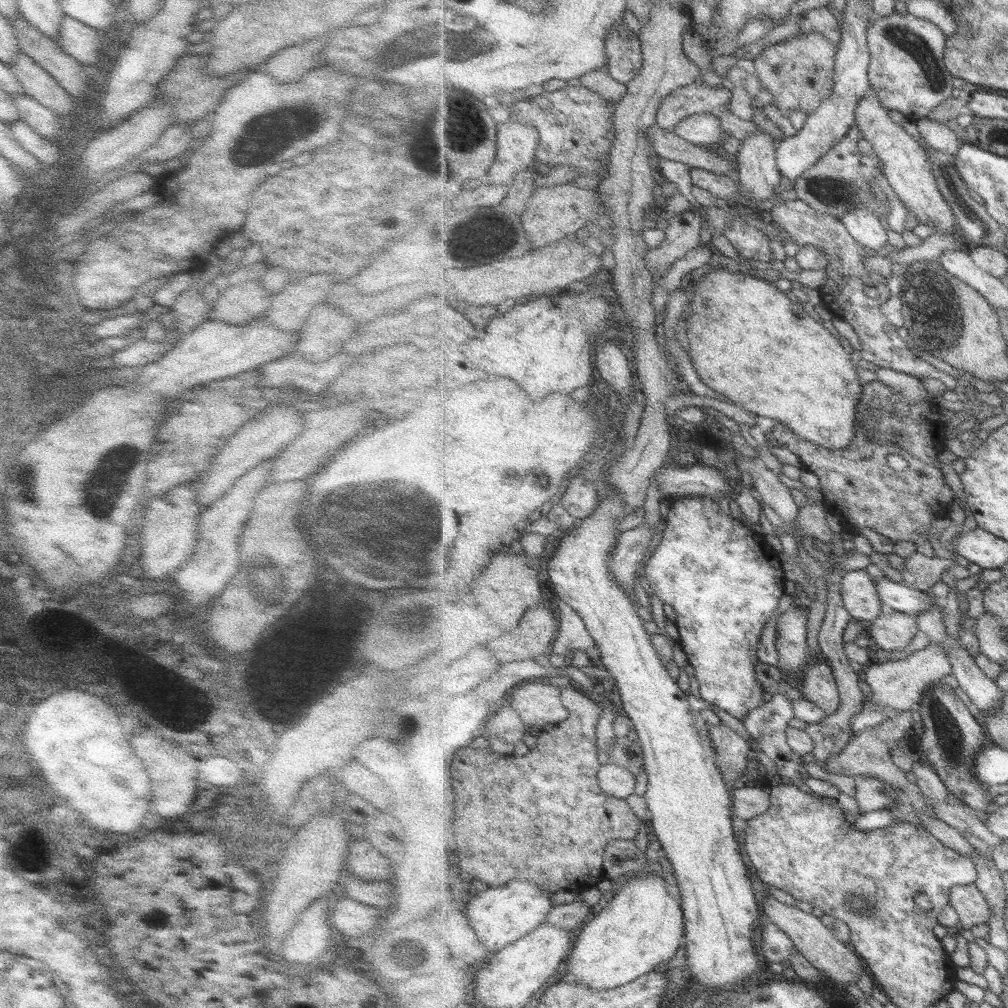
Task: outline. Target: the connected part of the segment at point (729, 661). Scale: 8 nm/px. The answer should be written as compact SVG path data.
M685 497L682 499L675 499L666 520L667 526L665 526L662 532L660 543L656 546L655 552L645 560L644 576L647 578L652 588L651 595L661 601L661 604L664 603L671 607L675 606L673 610L676 612L675 625L679 630L679 644L685 652L688 662L694 669L696 679L700 682L699 697L743 722L745 717L752 710L766 703L765 698L763 698L763 695L766 693L763 691L763 687L761 683L759 683L759 680L757 680L757 670L755 670L755 668L757 668L757 662L759 662L757 650L759 650L759 640L761 640L761 634L763 634L767 622L771 620L771 616L775 614L775 610L777 610L779 604L781 604L781 598L785 595L785 584L783 583L783 574L785 574L785 572L783 572L783 568L781 567L782 560L780 559L780 555L773 551L773 548L765 542L764 533L757 534L757 532L754 532L751 528L743 526L740 519L735 520L733 516L725 514L725 512L721 510L721 506L719 506L713 498Z

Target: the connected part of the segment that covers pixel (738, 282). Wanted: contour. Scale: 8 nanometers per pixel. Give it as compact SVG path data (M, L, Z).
M714 266L711 272L707 272L701 277L701 283L695 284L696 292L689 306L692 308L690 320L688 320L687 345L690 359L694 368L697 370L699 378L713 391L717 390L717 394L722 394L731 400L737 407L755 414L756 416L767 416L773 420L785 423L799 438L807 442L816 443L817 447L823 447L831 451L847 449L856 439L856 418L858 418L859 400L862 398L864 383L857 376L857 367L853 364L852 353L849 354L843 344L839 342L820 320L810 311L805 309L805 305L801 302L793 302L787 294L775 287L770 280L759 279L744 272L733 274L727 268Z

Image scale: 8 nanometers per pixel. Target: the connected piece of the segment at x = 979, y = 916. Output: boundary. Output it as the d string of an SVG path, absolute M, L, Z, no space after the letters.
M961 884L952 888L950 906L959 913L960 929L963 930L970 930L992 919L990 902L974 884Z

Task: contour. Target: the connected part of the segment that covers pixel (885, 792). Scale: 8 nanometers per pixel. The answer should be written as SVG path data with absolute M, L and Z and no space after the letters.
M867 777L869 779L865 779L865 781L861 781L861 783L854 786L855 793L853 798L857 803L860 814L887 809L893 800L899 802L902 792L898 788L878 778Z

